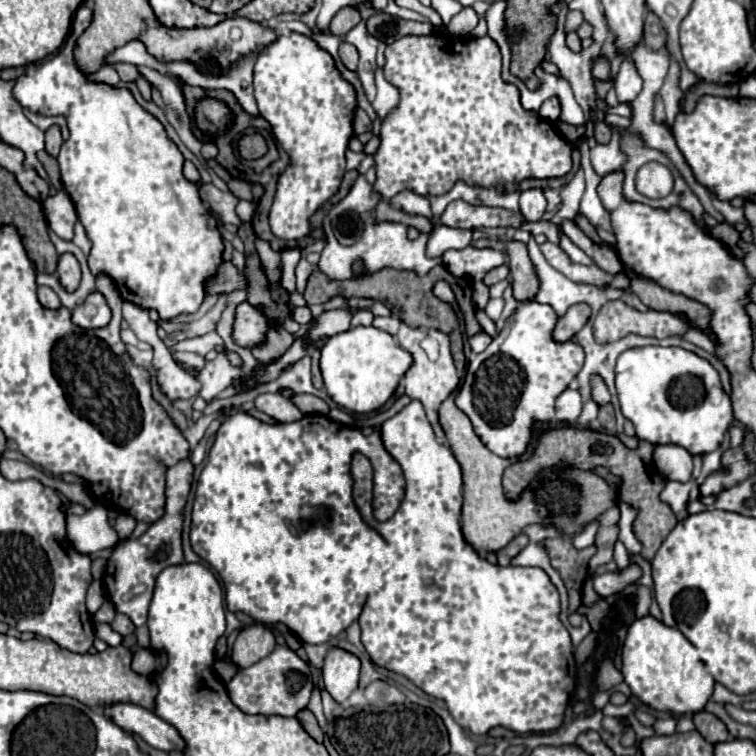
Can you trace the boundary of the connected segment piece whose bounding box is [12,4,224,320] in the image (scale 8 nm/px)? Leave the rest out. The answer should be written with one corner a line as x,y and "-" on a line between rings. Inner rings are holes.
82,4
72,20
70,34
60,50
46,60
31,64
14,82
14,98
28,110
44,116
64,116
70,136
58,154
62,184
72,198
78,220
84,224
92,242
88,266
94,274
108,274
120,296
142,308
158,310
162,320
180,314
192,314
200,308
206,292
204,280
212,276
222,262
222,236
212,212
198,196
198,186
182,174
184,158
176,144
166,136
164,126
148,114
128,88
88,82
86,74
76,66
72,50
76,34
82,34
92,20
92,10

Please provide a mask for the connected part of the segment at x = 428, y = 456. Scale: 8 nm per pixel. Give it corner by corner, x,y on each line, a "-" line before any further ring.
412,400
406,408
402,408
396,416
392,416
390,420
386,420
382,424
382,440
386,450
390,452
390,456
402,466
404,478
406,478
406,496
400,504
400,508
396,510
396,516
392,516
386,522
376,522
370,510
370,462
368,458
360,456
358,452
352,456
352,464
350,464
350,474
354,480
354,504
360,512
360,516
366,520
366,524
370,528
374,528
388,545
396,548
398,561
393,561
394,557
390,556
390,560
382,560
380,566
372,566
372,578
369,581
375,581
375,587
370,590
364,604
364,610
360,614
360,630
362,630
362,644
370,656
370,660
376,666
382,666
390,672
402,674
408,680
412,680
418,688
422,688
426,694
440,698
446,702
448,712
452,714
452,718
468,728
472,734
480,736
486,734
490,728
494,726
504,726
508,730
520,732
520,734
528,734
528,732
552,732
563,723
564,713
568,702
572,699
572,695
576,690
577,665
573,654
573,645
568,630
562,626
558,614
560,614
560,600
558,600
558,590
552,586
548,574
542,568
532,568
532,566
498,566
498,564
490,564
486,558
480,558
478,552
474,548
470,548
470,544
464,540
462,530
460,530
460,508
462,508
462,472
460,472
460,464
454,458
452,450
438,444
434,430
430,428
430,422
426,420
426,414
422,412
422,404
418,404
418,400

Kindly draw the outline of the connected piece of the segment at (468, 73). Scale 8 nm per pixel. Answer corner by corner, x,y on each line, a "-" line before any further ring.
450,32
404,36
388,44
384,56
384,76
400,90
398,106
382,120
380,148
374,154
374,192
384,200
390,200
402,190
412,190
420,196
440,196
446,194
456,180
470,186
512,192
526,178
556,178
570,172
574,144
562,140
552,122
522,108
518,88
502,80
502,54
490,36
476,40

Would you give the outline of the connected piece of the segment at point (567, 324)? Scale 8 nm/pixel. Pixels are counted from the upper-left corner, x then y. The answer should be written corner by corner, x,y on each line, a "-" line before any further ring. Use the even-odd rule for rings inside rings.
580,304
580,306
572,306
556,324
554,328
554,338
558,342
562,340
570,340
572,336
576,336
580,332
580,328
588,322
590,318
590,306

